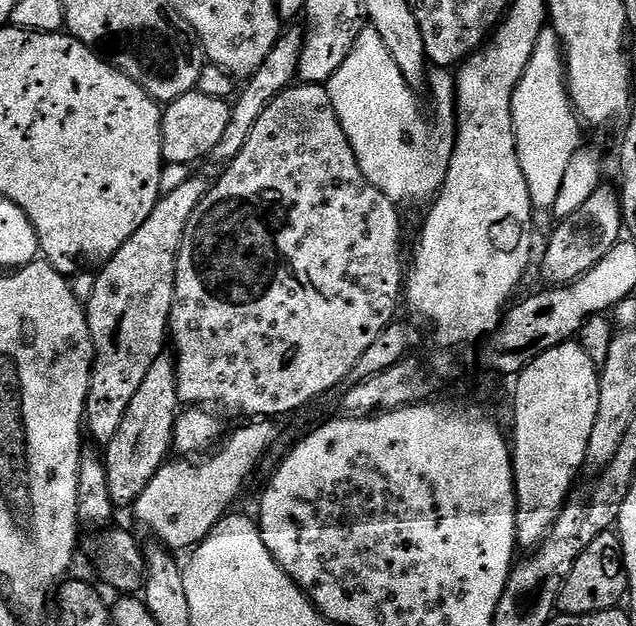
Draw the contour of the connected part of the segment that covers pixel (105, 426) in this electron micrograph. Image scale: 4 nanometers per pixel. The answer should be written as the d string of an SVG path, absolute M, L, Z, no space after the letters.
M198 176L176 188L176 192L168 192L159 198L152 216L136 230L132 237L113 254L106 265L97 271L92 296L85 303L86 319L94 336L94 371L90 377L90 387L86 397L85 429L105 448L120 429L120 420L124 420L124 412L128 412L128 404L132 404L132 396L136 396L136 388L148 376L148 368L156 364L156 356L160 356L168 346L170 333L170 313L176 292L176 270L182 241L186 235L188 224L202 203L208 191L208 182Z

